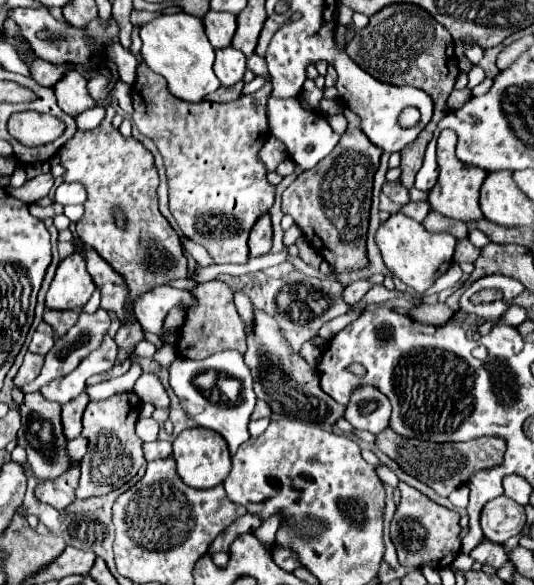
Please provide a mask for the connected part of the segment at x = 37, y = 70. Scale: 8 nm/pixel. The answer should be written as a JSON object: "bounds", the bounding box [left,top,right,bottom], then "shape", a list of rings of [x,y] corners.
{"bounds":[25,50,75,86],"shape":[[[33,50],[27,52],[27,60],[25,60],[31,76],[35,82],[39,82],[41,86],[55,86],[69,70],[75,68],[73,62],[63,62],[63,64],[53,64],[53,62],[47,62],[43,58],[39,58]]]}

